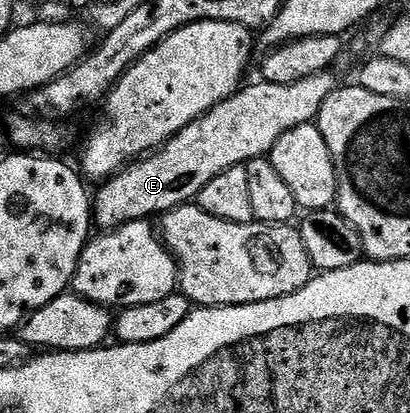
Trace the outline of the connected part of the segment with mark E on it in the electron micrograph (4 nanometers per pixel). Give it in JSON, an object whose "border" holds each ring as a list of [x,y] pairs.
{"border":[[[328,72],[309,76],[309,80],[297,80],[297,84],[269,84],[262,80],[244,85],[235,95],[217,104],[209,112],[205,112],[193,124],[181,128],[177,136],[173,136],[158,150],[124,166],[119,173],[107,179],[93,194],[93,222],[104,231],[114,230],[127,222],[141,222],[162,216],[179,206],[188,205],[198,199],[201,188],[213,180],[213,176],[221,176],[221,172],[229,172],[234,166],[246,166],[254,158],[266,158],[271,149],[285,136],[285,132],[293,132],[301,124],[312,124],[318,119],[321,104],[329,100],[329,96],[337,88],[334,73]]]}

